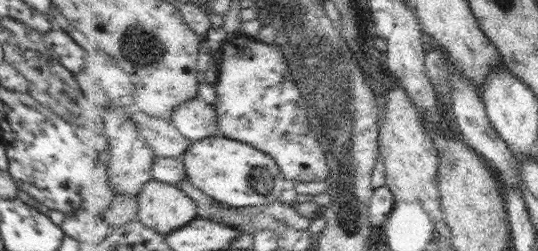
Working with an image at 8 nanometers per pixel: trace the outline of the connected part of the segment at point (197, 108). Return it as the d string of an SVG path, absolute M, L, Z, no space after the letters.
M201 97L189 100L177 108L173 121L193 142L207 139L221 133L218 107L209 105Z

